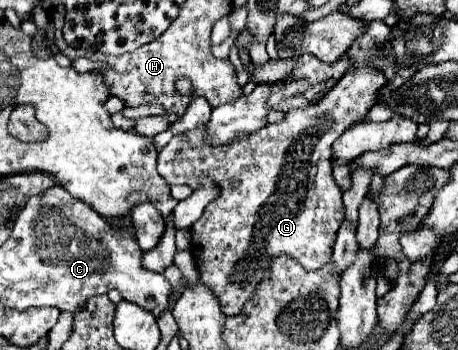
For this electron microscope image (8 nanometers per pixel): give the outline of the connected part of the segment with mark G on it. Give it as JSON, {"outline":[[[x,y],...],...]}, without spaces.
{"outline":[[[373,20],[367,26],[365,36],[361,36],[347,52],[347,56],[353,60],[351,70],[319,104],[293,110],[281,122],[267,124],[253,134],[239,136],[239,140],[235,138],[221,146],[207,144],[207,128],[201,124],[185,134],[173,136],[171,142],[159,152],[157,168],[169,184],[187,184],[195,188],[195,178],[211,176],[217,178],[221,186],[221,196],[205,208],[203,216],[191,228],[191,254],[201,274],[201,282],[213,290],[223,314],[235,316],[241,312],[241,306],[255,294],[267,264],[271,264],[277,254],[285,252],[293,256],[305,270],[323,268],[331,260],[335,236],[345,218],[341,190],[331,176],[331,146],[353,122],[361,122],[379,102],[379,90],[387,84],[387,78],[379,74],[379,70],[373,70],[367,58],[375,52],[377,44],[387,40],[389,32],[389,26],[379,20]]]}

